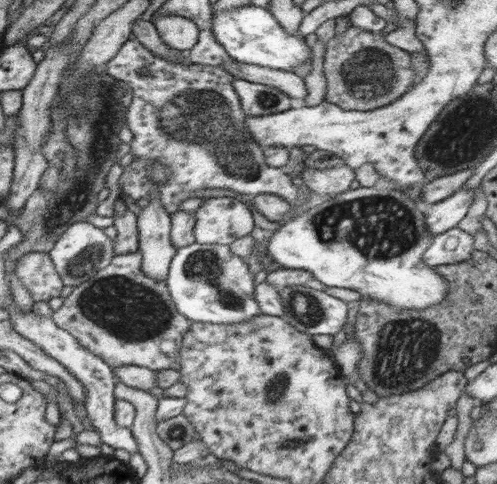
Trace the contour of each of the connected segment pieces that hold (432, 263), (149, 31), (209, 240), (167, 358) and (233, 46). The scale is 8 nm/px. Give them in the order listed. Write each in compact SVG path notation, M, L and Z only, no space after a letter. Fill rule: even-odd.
M454 227L442 234L435 235L421 258L424 265L431 268L462 263L468 261L474 251L473 243L473 235Z
M140 20L132 25L132 33L142 43L144 47L148 48L152 54L157 57L170 60L170 62L182 63L182 65L192 65L192 61L188 59L190 51L174 50L160 38L157 28L151 21Z
M234 198L206 199L193 215L197 244L230 246L254 228L250 207Z
M139 251L135 254L115 255L108 266L73 288L62 306L53 312L53 321L74 336L80 346L88 348L112 368L136 364L153 371L170 369L172 362L179 362L182 339L186 331L190 330L192 321L178 312L164 280L154 280L142 273L141 261Z
M250 4L216 11L212 15L212 36L234 61L292 72L293 68L304 62L310 61L312 64L312 52L305 44L304 36L300 32L296 36L286 34L274 15L260 6Z

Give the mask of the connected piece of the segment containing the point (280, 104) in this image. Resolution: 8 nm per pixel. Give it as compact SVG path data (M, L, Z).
M235 78L233 87L238 93L246 117L285 112L294 106L292 98L270 85Z

